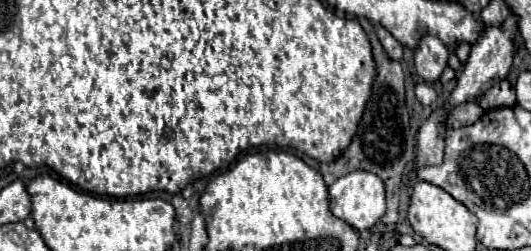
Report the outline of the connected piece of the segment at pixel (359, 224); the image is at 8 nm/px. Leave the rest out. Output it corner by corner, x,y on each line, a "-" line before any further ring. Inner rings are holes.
352,171
340,179
336,179
328,187
328,199
330,199
330,211
334,217
348,223
352,229
364,231
370,229
386,211
384,203
384,183
378,179
378,175
370,171

